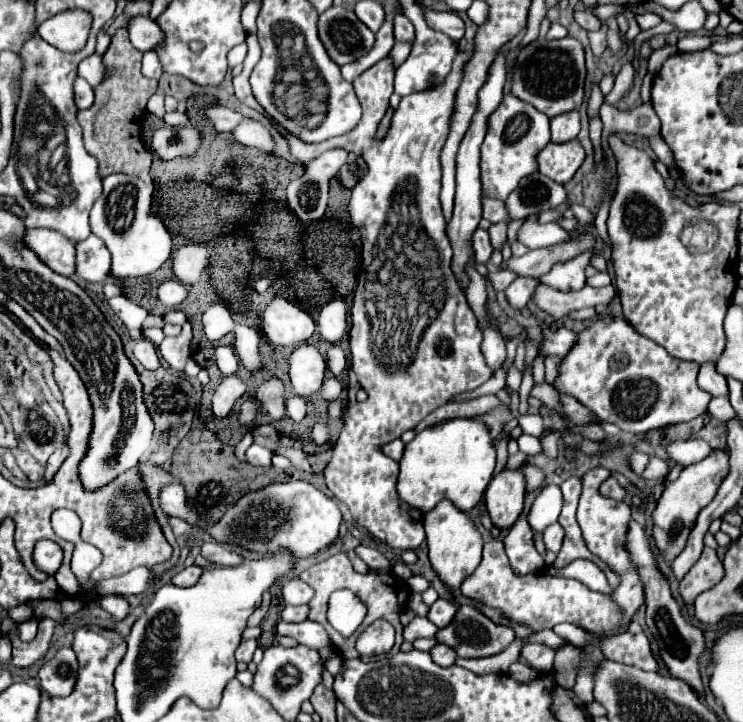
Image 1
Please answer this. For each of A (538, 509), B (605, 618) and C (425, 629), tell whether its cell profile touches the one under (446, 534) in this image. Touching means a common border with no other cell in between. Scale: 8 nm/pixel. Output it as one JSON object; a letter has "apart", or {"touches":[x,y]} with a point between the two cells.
{"A":"apart","B":{"touches":[476,568]},"C":"apart"}

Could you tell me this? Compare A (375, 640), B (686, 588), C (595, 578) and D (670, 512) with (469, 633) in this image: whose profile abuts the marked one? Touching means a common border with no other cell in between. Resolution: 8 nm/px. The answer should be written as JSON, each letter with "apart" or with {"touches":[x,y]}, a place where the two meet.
{"A":"apart","B":"apart","C":"apart","D":"apart"}

